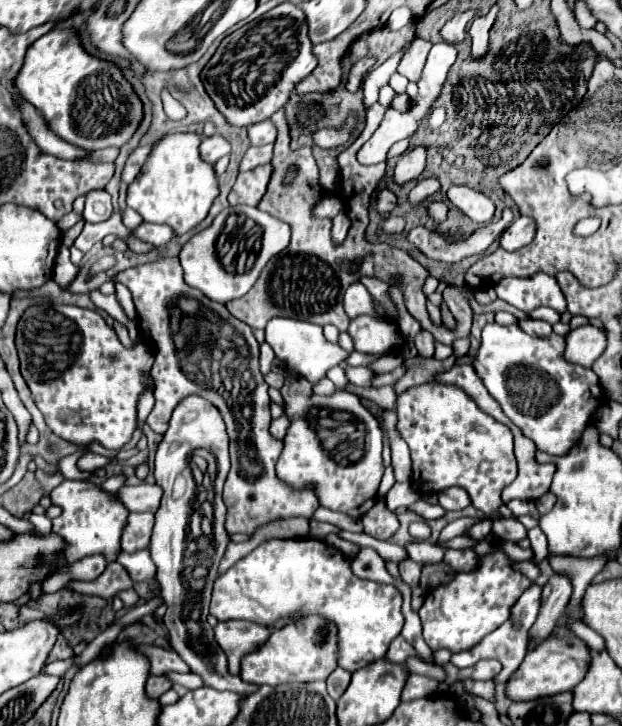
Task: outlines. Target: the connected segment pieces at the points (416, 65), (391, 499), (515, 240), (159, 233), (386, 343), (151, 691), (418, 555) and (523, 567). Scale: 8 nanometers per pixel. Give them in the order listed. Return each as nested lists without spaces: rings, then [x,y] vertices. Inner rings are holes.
[[[416,36],[410,48],[403,55],[397,67],[397,72],[408,78],[408,80],[418,82],[420,72],[422,72],[424,62],[426,62],[426,56],[428,56],[428,48],[432,48],[432,42]]]
[[[396,482],[394,488],[386,494],[386,506],[390,510],[398,510],[398,508],[410,508],[414,502],[418,502],[418,492],[414,490],[414,486],[408,484],[400,484]]]
[[[520,216],[516,222],[512,222],[512,226],[508,230],[504,230],[504,234],[500,238],[500,246],[504,250],[518,250],[524,244],[530,244],[534,234],[536,234],[534,220],[528,216]]]
[[[142,222],[136,230],[132,230],[132,236],[138,238],[138,240],[142,240],[142,242],[146,242],[146,244],[162,246],[162,244],[166,244],[174,236],[174,232],[166,224],[160,226],[160,224]]]
[[[360,316],[352,320],[348,332],[354,338],[356,350],[366,354],[382,354],[390,348],[396,348],[402,342],[398,326],[390,322],[376,322],[370,316]]]
[[[150,676],[146,682],[146,694],[152,700],[158,700],[170,688],[172,688],[172,684],[164,676]]]
[[[416,542],[416,544],[410,544],[408,548],[408,556],[420,564],[434,564],[434,562],[440,562],[444,558],[444,552],[448,548],[444,546],[436,546],[436,544],[430,544],[430,542]]]
[[[514,562],[514,568],[520,568],[520,572],[524,572],[531,581],[536,580],[539,576],[539,570],[536,568],[536,564],[534,562]]]

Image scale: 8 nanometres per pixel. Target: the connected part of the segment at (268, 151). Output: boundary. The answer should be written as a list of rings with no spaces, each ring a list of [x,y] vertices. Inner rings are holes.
[[[272,144],[268,146],[258,146],[258,148],[248,148],[244,158],[240,160],[240,172],[252,170],[260,164],[268,164],[272,160]]]

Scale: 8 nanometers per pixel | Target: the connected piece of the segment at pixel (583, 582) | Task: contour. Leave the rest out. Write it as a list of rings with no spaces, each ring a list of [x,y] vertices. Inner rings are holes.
[[[552,556],[552,562],[550,566],[556,570],[556,572],[562,572],[566,576],[572,578],[572,586],[574,586],[574,592],[572,592],[572,600],[568,604],[568,610],[574,618],[580,618],[580,600],[584,596],[584,590],[588,586],[588,582],[604,568],[604,556],[594,556],[592,560],[580,560],[580,558],[574,558],[574,556]]]

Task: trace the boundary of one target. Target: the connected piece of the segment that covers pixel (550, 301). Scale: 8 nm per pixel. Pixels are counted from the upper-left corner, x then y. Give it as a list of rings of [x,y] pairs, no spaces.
[[[536,274],[528,278],[504,278],[494,284],[498,298],[520,308],[522,312],[532,312],[534,308],[548,306],[560,314],[567,310],[566,299],[554,276]]]

